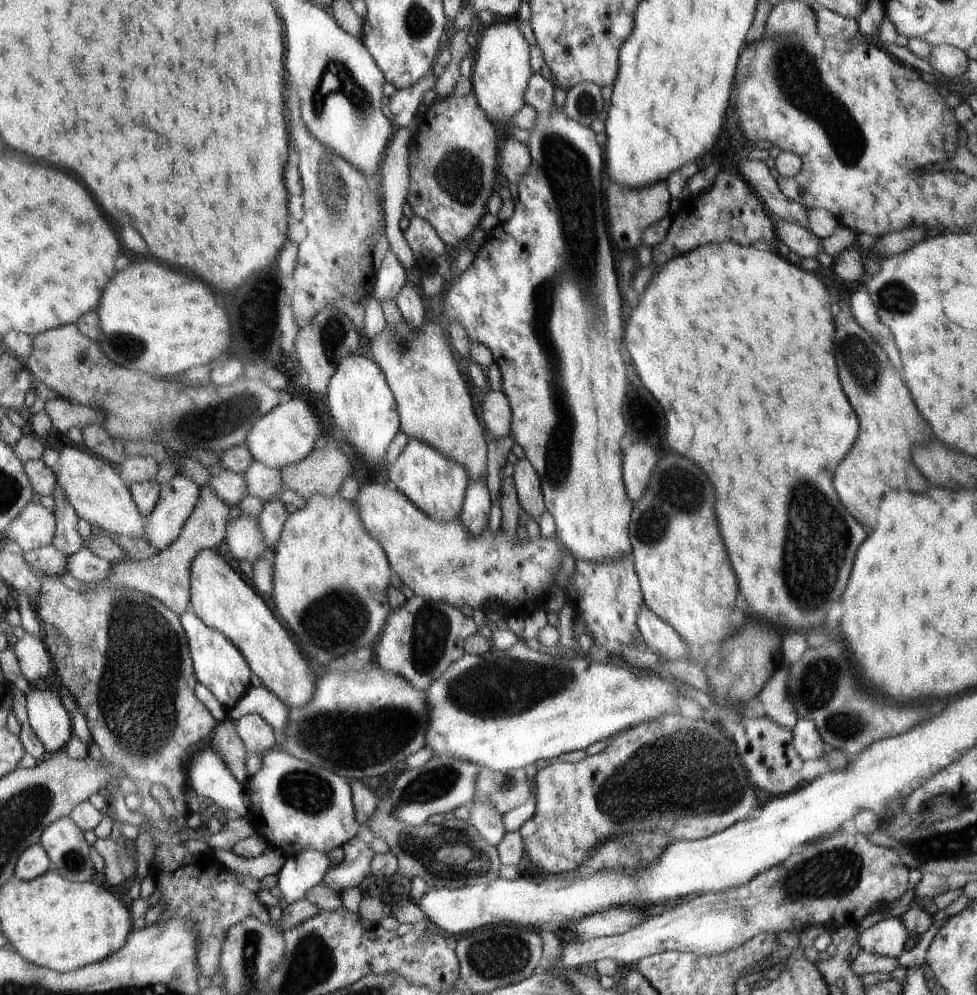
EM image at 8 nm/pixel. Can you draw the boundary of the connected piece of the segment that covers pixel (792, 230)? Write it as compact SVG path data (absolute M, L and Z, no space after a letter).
M780 221L776 234L778 241L786 244L789 252L794 252L801 259L816 257L818 252L823 252L820 243L824 240L797 223Z

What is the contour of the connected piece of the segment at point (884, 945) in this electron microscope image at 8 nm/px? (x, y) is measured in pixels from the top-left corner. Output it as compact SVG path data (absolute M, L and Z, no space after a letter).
M877 917L862 926L856 951L898 959L904 952L904 944L909 935L898 917Z

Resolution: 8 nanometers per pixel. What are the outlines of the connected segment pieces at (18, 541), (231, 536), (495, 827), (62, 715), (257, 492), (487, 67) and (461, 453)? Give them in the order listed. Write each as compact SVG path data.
M30 501L10 523L4 534L1 534L1 541L13 543L13 548L26 553L50 545L54 535L55 516L53 511Z
M240 516L226 525L226 544L234 558L247 560L252 564L268 551L257 525L257 519Z
M478 801L473 803L470 810L470 824L476 827L476 830L480 833L480 836L491 844L497 847L504 835L506 829L502 822L502 815L499 815L487 801Z
M41 684L31 687L30 693L25 695L29 724L42 742L46 756L62 751L73 735L71 714L54 688Z
M256 461L243 474L243 479L247 495L259 498L264 504L276 500L283 491L279 469L268 468Z
M517 19L510 22L492 22L482 29L476 45L478 55L473 59L471 92L486 118L494 125L511 126L510 118L525 104L524 95L528 79L533 73L530 64L530 47Z
M425 318L424 328L416 332L401 320L394 328L386 326L383 333L372 341L372 354L394 395L400 431L408 437L429 444L447 459L458 463L466 471L469 484L484 481L487 477L485 432L476 417L468 384L461 378L460 370L456 366L457 354L452 347L448 348L442 328Z

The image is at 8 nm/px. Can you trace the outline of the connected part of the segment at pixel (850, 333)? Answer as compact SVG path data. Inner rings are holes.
M834 292L833 297L836 308L840 308L840 314L836 316L834 342L836 364L840 370L844 394L848 396L848 402L852 404L860 420L858 440L834 472L834 488L846 510L856 518L856 522L870 528L876 524L880 496L886 490L896 488L918 494L928 490L928 482L922 478L912 462L912 446L930 444L934 440L934 434L916 410L910 392L900 378L902 372L898 372L880 345L854 320L848 295L836 296ZM904 474L910 480L902 480Z

